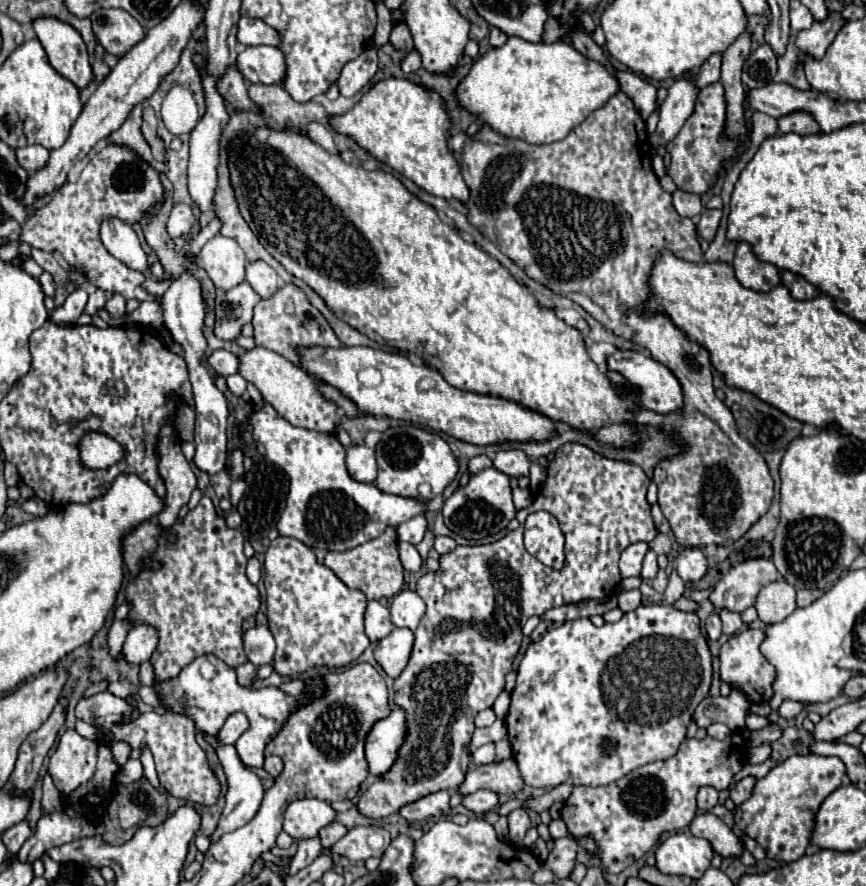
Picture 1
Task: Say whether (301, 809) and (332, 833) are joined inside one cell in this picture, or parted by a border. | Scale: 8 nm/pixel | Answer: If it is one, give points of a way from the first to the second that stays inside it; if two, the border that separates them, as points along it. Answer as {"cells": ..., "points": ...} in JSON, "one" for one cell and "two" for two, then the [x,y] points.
{"cells":"two","points":[[318,837],[318,834],[320,833],[320,830],[322,830],[322,828],[325,828],[328,824],[332,824],[332,822],[336,821]]}

